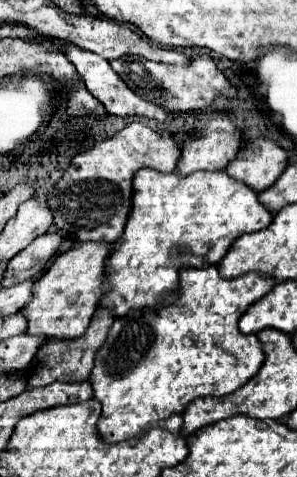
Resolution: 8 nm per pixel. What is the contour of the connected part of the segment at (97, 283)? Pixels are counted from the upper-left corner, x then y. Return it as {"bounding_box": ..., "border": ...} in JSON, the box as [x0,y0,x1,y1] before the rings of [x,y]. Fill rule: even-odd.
{"bounding_box":[22,243,110,339],"border":[[[80,243],[78,247],[58,255],[48,271],[34,283],[34,299],[22,307],[26,315],[26,333],[44,339],[78,339],[88,329],[92,313],[104,295],[104,263],[110,249],[100,243]]]}

